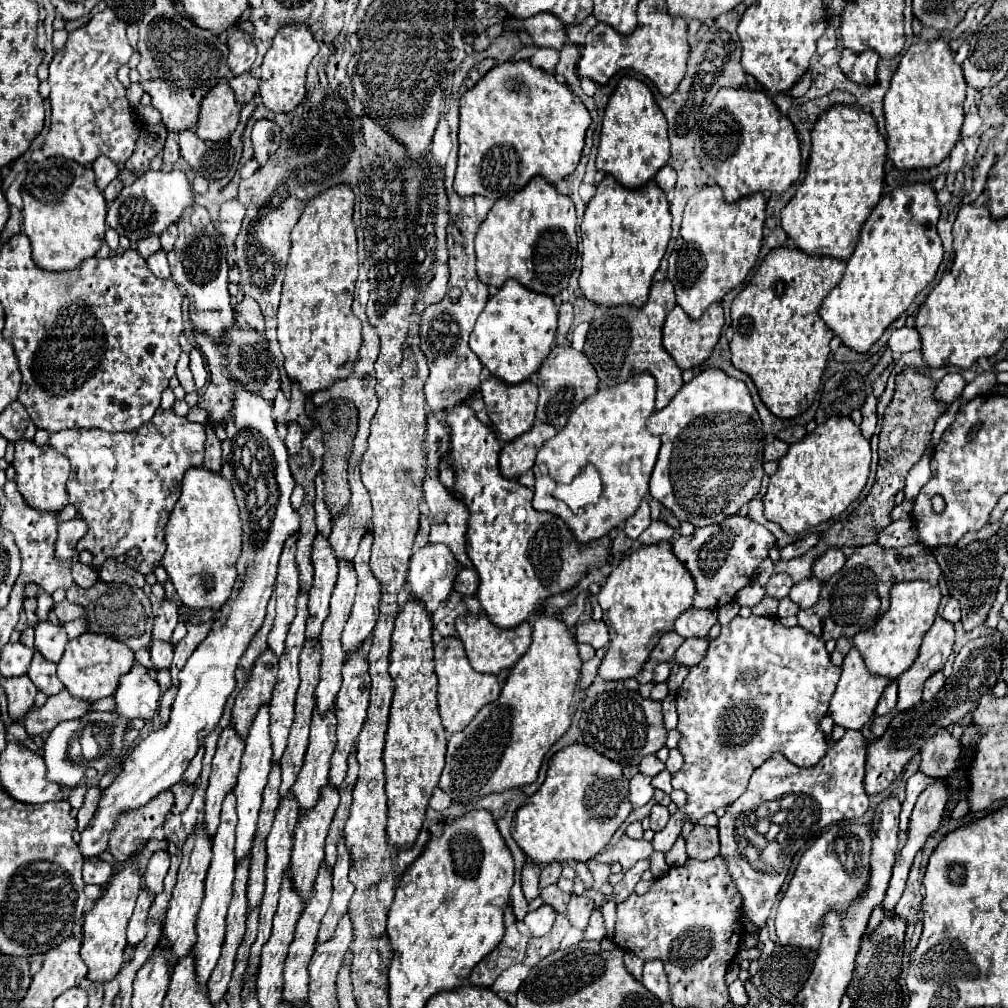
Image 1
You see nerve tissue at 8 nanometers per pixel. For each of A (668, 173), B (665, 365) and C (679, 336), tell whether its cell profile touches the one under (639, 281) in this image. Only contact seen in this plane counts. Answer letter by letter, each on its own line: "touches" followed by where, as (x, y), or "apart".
A: touches (659, 187)
B: touches (634, 306)
C: apart

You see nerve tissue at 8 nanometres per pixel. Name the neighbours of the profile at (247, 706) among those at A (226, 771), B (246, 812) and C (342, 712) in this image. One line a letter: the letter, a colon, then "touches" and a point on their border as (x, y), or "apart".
A: touches (237, 732)
B: touches (254, 718)
C: apart

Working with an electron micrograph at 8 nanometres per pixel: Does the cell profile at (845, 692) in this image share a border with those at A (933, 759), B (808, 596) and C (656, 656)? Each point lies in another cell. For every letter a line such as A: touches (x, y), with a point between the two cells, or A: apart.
A: apart
B: apart
C: apart

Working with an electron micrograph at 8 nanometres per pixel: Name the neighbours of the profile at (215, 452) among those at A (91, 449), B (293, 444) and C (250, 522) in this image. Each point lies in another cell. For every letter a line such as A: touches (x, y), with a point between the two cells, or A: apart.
A: touches (204, 447)
B: apart
C: touches (221, 458)

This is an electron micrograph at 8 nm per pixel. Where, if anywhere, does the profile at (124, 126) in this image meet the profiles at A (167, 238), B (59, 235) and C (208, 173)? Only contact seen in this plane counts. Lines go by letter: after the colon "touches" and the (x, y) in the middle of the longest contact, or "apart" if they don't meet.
A: apart
B: touches (70, 159)
C: apart

